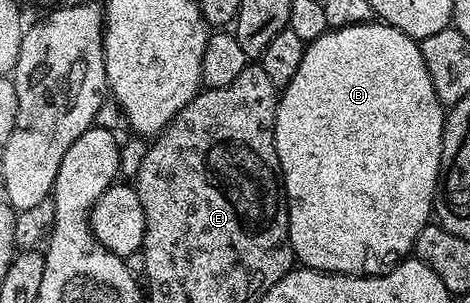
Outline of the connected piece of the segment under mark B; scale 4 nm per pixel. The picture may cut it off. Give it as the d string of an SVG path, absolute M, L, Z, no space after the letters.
M367 22L327 30L320 38L309 41L304 58L300 58L300 66L296 66L296 74L292 74L292 82L281 89L274 119L278 167L286 209L290 215L291 246L296 250L318 248L318 252L311 254L309 263L316 266L319 272L343 272L346 276L382 276L385 272L391 272L413 253L416 238L434 211L434 191L438 189L445 125L446 112L436 98L436 90L432 90L432 78L428 78L428 66L424 66L419 41L408 34L396 30L390 24Z

